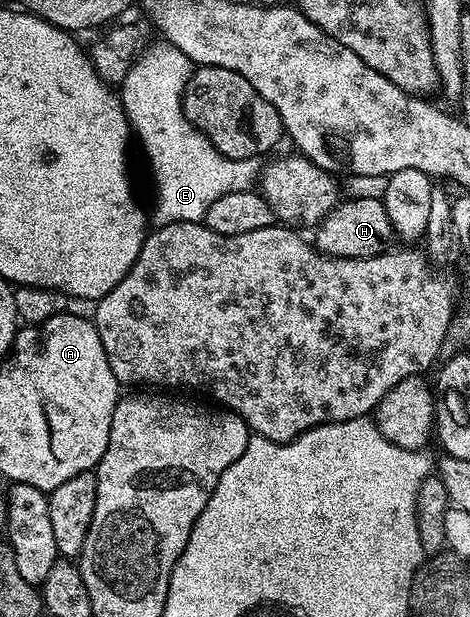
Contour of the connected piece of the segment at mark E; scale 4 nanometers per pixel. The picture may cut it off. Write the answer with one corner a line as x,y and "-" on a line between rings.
148,43
125,74
121,85
123,109
127,123
137,137
137,144
139,140
151,163
151,176
155,179
154,223
162,226
199,222
217,198
252,191
260,183
261,164
256,158
238,160
221,154
205,133
187,121
183,113
183,90
189,82
193,65
189,57
172,44
158,43

